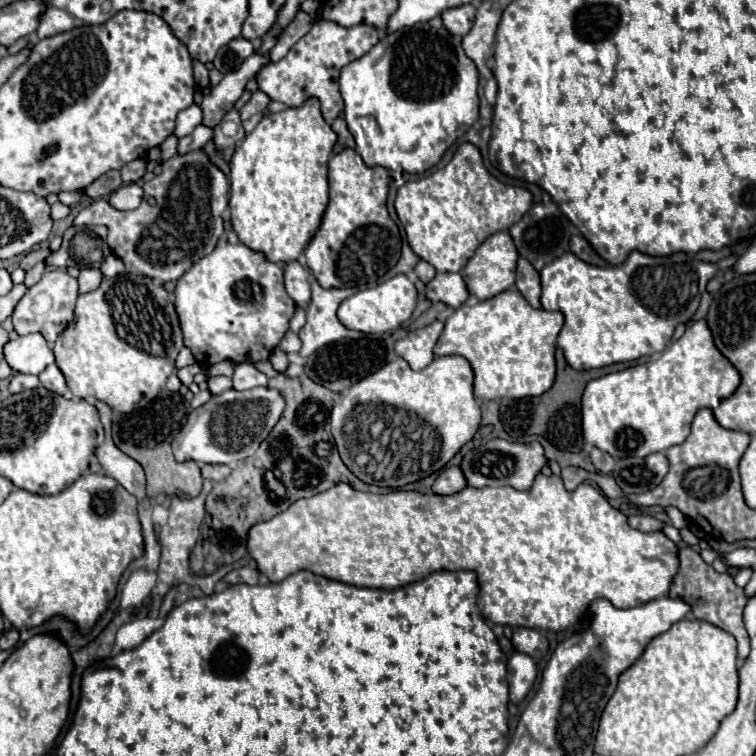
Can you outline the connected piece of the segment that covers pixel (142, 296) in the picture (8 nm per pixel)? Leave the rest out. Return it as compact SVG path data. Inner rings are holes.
M123 273L103 279L99 289L77 297L75 321L55 341L55 363L63 371L67 387L75 397L95 397L117 413L131 413L133 409L143 407L157 397L167 377L175 373L175 357L181 347L183 335L169 293L151 277Z

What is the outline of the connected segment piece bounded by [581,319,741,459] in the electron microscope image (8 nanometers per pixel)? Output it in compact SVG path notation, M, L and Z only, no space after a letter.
M699 319L683 333L681 339L677 339L667 351L663 351L659 359L643 363L643 365L633 365L625 371L603 375L587 383L585 393L583 393L583 405L581 405L585 445L599 447L611 453L615 459L647 457L651 453L665 451L687 439L691 421L699 409L714 410L723 399L735 393L739 383L741 383L739 371L715 347L707 321Z

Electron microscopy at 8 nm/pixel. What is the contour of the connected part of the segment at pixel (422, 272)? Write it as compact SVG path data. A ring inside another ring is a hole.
M419 261L417 263L417 267L415 267L415 275L423 281L423 283L429 283L433 277L435 277L435 267L431 265L431 263L427 263L427 261Z

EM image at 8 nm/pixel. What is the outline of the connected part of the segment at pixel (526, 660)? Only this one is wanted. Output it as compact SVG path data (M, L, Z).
M515 651L507 663L507 681L509 681L509 699L511 703L521 703L531 691L537 679L537 667L531 657Z

